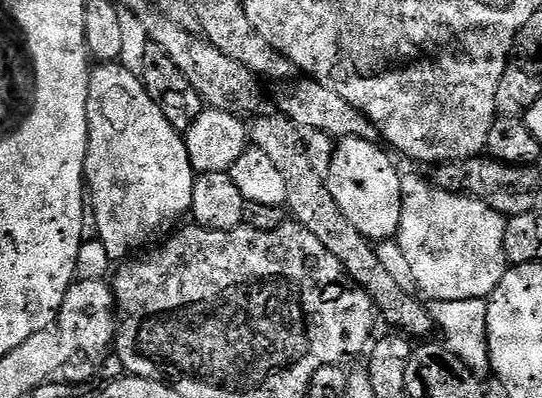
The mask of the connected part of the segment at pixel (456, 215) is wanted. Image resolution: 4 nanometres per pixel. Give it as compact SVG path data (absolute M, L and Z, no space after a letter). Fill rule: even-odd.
M409 177L402 183L402 211L406 213L406 216L404 216L404 230L398 230L396 235L396 246L404 246L404 253L400 255L400 258L402 262L406 261L406 270L410 273L411 280L414 281L415 288L413 289L423 299L430 302L489 299L490 293L496 288L496 284L500 284L500 280L506 275L508 269L504 256L506 218L500 212L488 208L488 204L475 198L467 198L465 194L449 194L437 188L428 194L429 186L431 186L429 181ZM432 216L436 216L438 220L432 222L430 220ZM430 224L438 224L434 242L440 236L444 236L446 240L446 234L452 236L448 238L452 242L456 240L456 236L460 236L460 240L462 236L470 236L466 238L470 242L464 242L466 246L460 246L462 254L460 256L452 254L452 258L458 258L458 262L446 262L446 258L450 256L442 256L444 262L440 262L440 258L434 258L432 254L420 258L420 238L424 242L424 248L422 248L424 254L436 252L436 244L430 244L432 240L426 238L426 234L430 234L432 230ZM440 230L444 230L444 234ZM446 264L462 266L462 268L444 268Z

